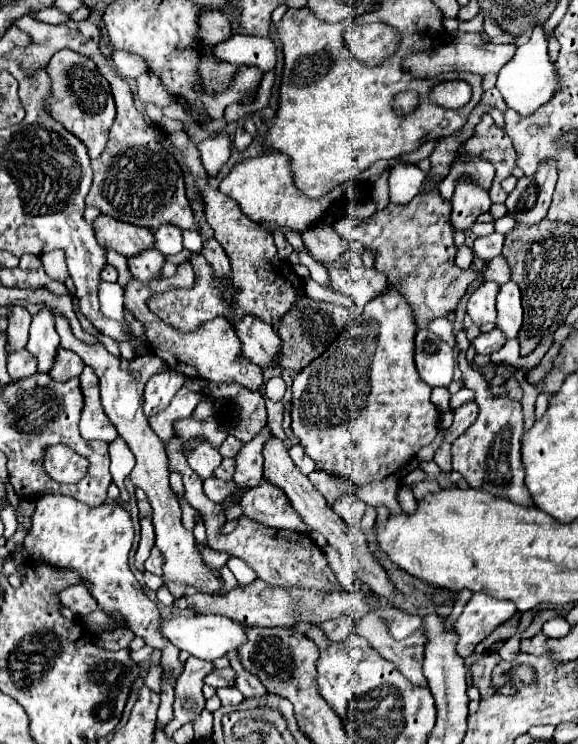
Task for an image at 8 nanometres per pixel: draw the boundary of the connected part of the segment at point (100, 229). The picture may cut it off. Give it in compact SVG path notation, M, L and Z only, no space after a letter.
M101 216L93 224L97 242L105 250L115 250L123 254L125 258L137 256L147 248L155 246L155 236L151 228L127 224L121 220L115 220L111 216Z

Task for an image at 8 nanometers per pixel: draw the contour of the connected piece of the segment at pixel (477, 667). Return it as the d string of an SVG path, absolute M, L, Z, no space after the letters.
M485 652L479 656L479 660L475 664L471 664L469 668L469 674L471 674L471 680L473 680L473 686L479 688L481 696L487 696L491 690L491 670L493 666L499 662L499 654L497 652Z

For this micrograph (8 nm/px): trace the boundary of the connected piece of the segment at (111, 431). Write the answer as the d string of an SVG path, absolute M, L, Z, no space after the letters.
M85 366L81 376L81 390L85 392L85 408L81 414L81 436L85 438L99 438L99 440L115 440L117 430L109 422L107 414L101 408L101 396L99 396L99 380L91 366Z

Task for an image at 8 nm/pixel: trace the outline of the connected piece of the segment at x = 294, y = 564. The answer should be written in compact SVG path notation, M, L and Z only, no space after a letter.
M173 436L171 440L163 442L169 456L169 468L183 474L183 486L185 486L185 500L203 514L205 526L207 526L207 542L211 548L217 548L221 552L227 552L231 556L239 556L247 562L247 566L257 574L259 580L271 584L271 586L283 586L283 588L315 588L321 592L337 592L343 590L341 582L329 568L323 550L315 544L315 540L309 540L309 534L301 532L289 532L289 530L273 530L269 526L257 524L244 515L239 519L237 528L229 534L223 534L221 528L225 524L225 512L221 504L211 502L203 492L203 480L193 472L181 452L181 440Z

